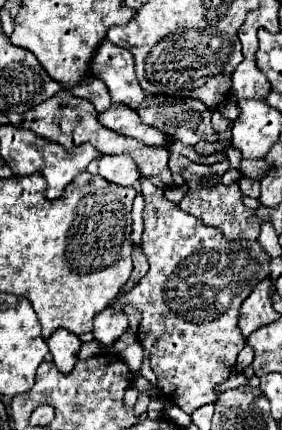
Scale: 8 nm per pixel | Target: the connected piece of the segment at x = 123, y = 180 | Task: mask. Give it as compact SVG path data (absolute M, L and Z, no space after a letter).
M104 155L100 159L98 175L106 181L112 181L116 185L130 187L136 179L140 179L140 173L136 169L136 163L128 155Z

